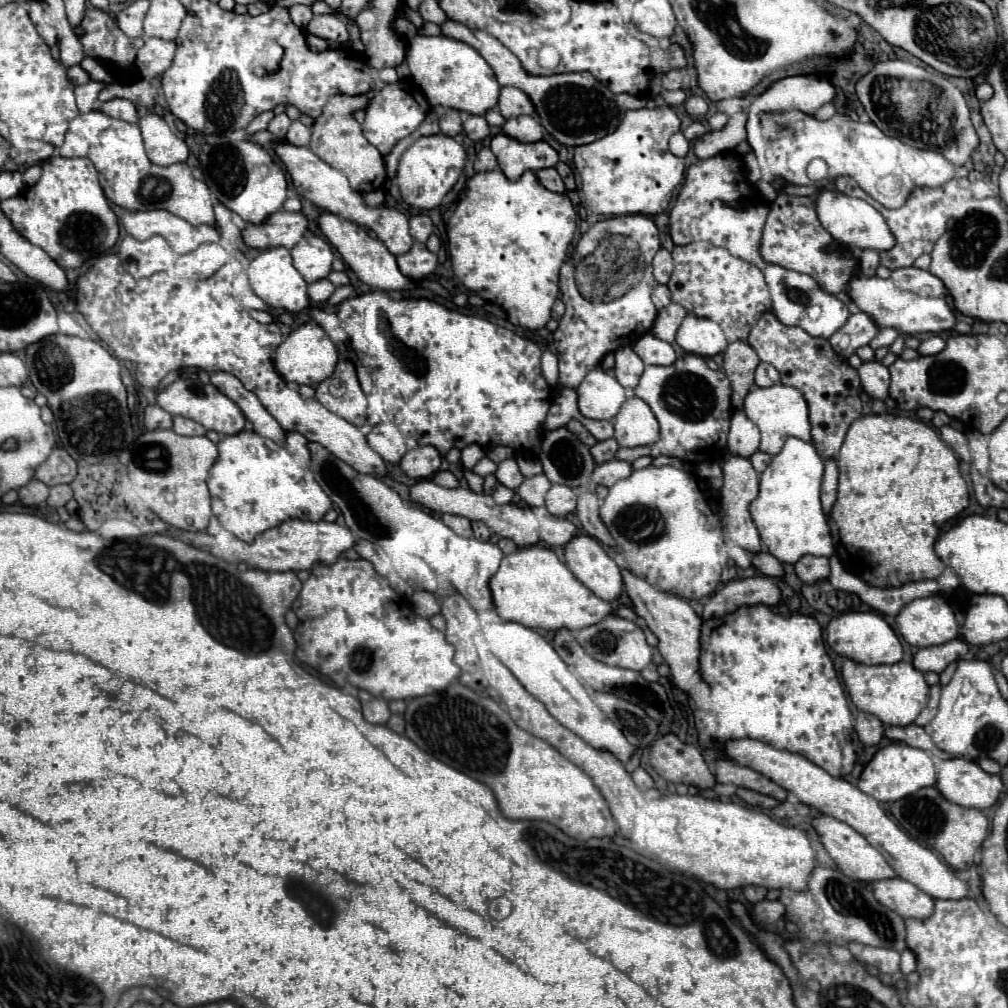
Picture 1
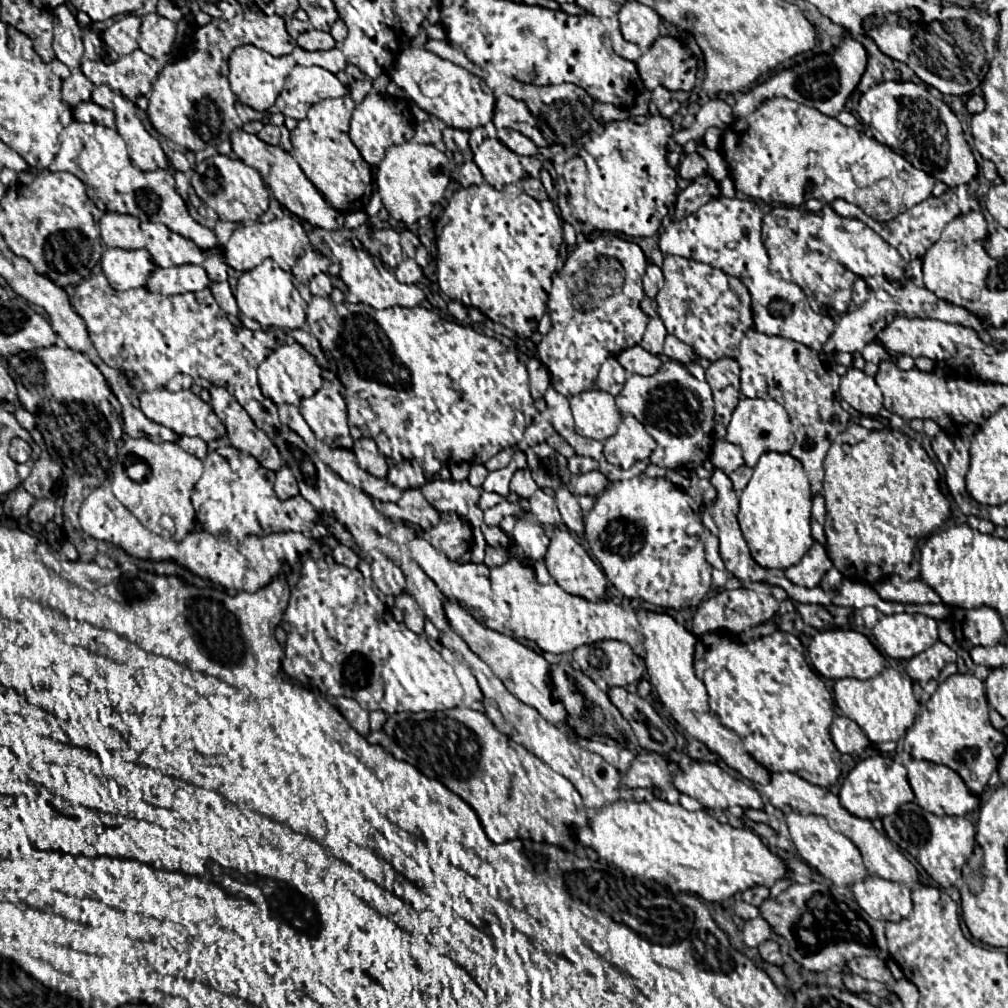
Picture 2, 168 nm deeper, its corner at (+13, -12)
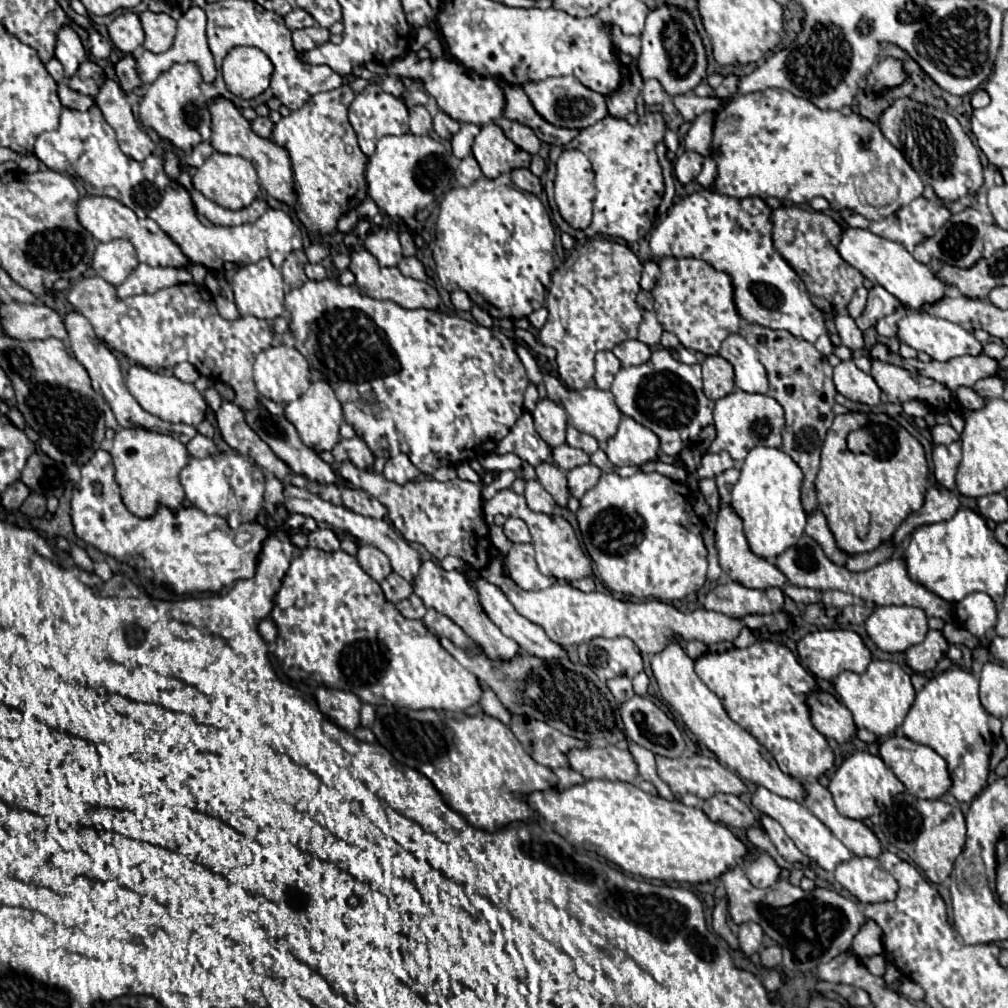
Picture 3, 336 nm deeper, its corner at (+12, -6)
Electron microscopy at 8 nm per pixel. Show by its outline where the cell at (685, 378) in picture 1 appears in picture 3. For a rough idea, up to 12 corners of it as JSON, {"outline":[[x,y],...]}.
{"outline":[[666,348],[620,368],[620,412],[676,456],[712,424],[700,364]]}

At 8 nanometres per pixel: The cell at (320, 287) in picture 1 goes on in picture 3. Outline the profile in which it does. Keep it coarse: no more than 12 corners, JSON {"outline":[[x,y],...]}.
{"outline":[[304,250],[290,252],[280,272],[288,288],[304,284]]}

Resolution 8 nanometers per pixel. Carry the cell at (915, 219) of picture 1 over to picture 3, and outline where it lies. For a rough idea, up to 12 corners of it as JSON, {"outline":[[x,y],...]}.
{"outline":[[916,198],[896,214],[866,220],[842,212],[852,228],[902,244],[908,252],[930,238],[950,212]]}

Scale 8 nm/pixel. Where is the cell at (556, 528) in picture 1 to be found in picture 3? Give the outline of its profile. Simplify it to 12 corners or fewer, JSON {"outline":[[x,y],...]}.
{"outline":[[508,518],[502,526],[512,542],[530,542],[524,520]]}

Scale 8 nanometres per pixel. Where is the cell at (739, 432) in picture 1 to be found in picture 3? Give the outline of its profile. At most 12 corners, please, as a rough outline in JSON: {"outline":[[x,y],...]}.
{"outline":[[728,452],[702,454],[698,478],[716,478],[734,466]]}

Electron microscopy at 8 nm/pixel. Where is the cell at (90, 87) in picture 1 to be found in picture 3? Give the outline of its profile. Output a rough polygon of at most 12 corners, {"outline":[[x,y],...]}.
{"outline":[[104,81],[94,102],[126,156],[144,160],[152,140],[134,120],[126,94]]}

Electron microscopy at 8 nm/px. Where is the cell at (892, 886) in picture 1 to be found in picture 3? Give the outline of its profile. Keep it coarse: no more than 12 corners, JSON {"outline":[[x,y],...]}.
{"outline":[[852,856],[834,878],[862,904],[894,900],[896,880],[876,858]]}

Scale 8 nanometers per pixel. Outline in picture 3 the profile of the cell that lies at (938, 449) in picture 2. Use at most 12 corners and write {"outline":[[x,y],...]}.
{"outline":[[949,424],[931,429],[934,445],[950,445],[960,435]]}

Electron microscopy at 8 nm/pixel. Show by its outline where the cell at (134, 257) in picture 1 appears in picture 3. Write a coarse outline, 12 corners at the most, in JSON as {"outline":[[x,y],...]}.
{"outline":[[128,240],[96,246],[92,268],[108,284],[122,284],[138,258]]}

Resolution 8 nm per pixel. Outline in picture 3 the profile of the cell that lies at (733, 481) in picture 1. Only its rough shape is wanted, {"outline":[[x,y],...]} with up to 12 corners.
{"outline":[[730,504],[716,516],[720,568],[746,588],[788,580],[756,556]]}

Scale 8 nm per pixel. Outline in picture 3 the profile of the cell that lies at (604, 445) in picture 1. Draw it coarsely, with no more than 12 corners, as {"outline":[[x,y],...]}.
{"outline":[[568,444],[552,448],[562,470],[590,462],[586,452]]}

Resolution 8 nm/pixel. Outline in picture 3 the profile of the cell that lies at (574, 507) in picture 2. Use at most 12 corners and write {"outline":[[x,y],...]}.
{"outline":[[550,462],[538,464],[536,480],[566,508],[566,472]]}

